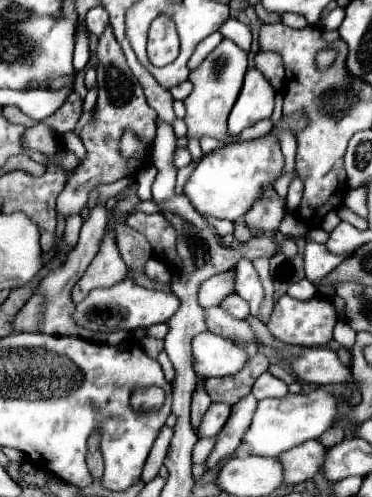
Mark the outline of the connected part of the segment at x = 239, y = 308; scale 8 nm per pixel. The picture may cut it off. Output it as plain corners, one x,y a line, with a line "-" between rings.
236,293
228,295
220,305
222,305
230,315
234,315
236,319
246,319
246,317
250,315
248,303
244,303
244,299
240,299
240,295
236,295

